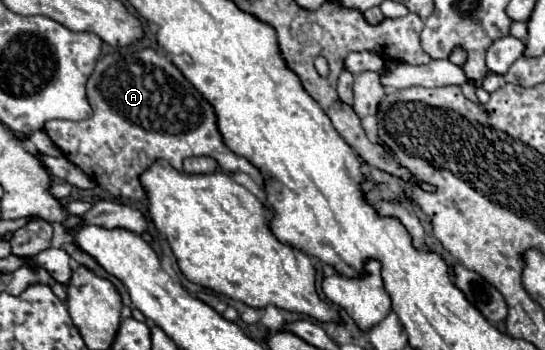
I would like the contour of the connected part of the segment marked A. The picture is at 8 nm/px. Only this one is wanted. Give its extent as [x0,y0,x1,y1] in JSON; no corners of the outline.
[46,49,264,201]

